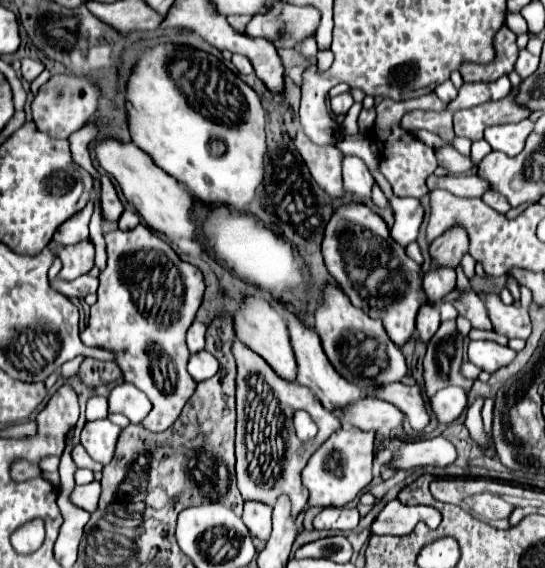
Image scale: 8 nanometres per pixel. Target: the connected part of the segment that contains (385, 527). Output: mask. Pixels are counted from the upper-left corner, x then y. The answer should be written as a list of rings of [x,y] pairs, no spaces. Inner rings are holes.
[[[398,499],[390,501],[370,527],[372,535],[408,535],[414,531],[416,523],[424,521],[430,529],[440,525],[440,513],[432,507],[406,507]]]

